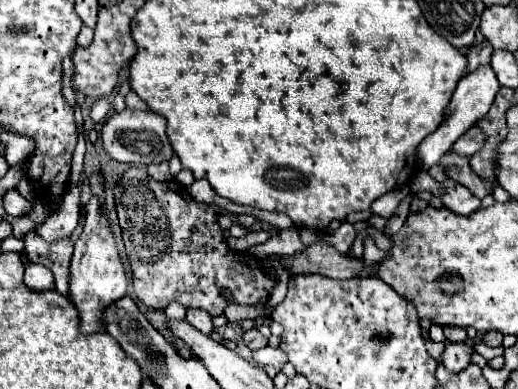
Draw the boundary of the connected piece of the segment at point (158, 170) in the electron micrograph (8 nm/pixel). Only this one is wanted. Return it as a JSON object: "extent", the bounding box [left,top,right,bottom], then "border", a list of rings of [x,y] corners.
{"extent":[148,161,172,181],"border":[[[162,161],[162,163],[158,163],[158,165],[150,165],[150,167],[148,167],[148,173],[150,173],[154,179],[158,179],[158,181],[172,179],[172,175],[170,175],[170,171],[168,171],[168,161]]]}

